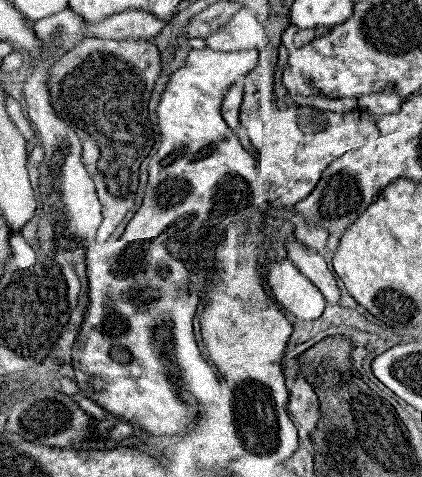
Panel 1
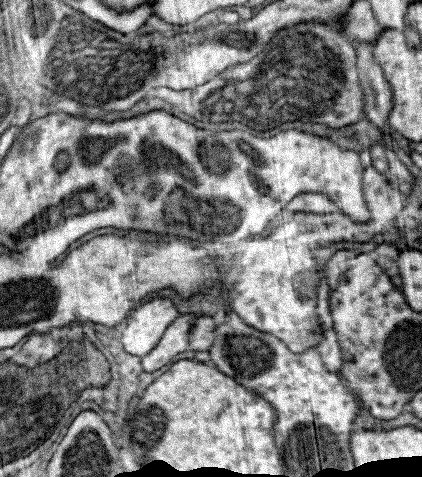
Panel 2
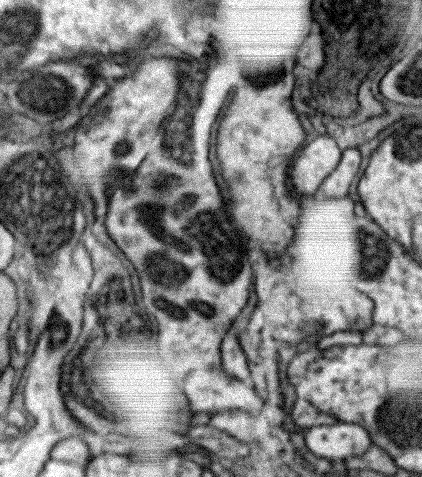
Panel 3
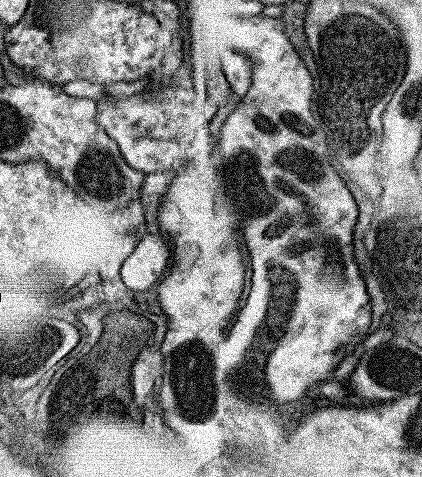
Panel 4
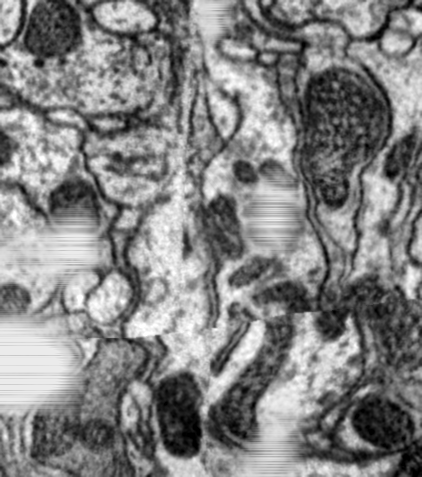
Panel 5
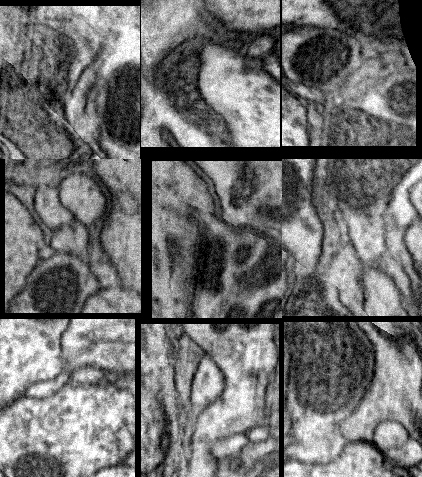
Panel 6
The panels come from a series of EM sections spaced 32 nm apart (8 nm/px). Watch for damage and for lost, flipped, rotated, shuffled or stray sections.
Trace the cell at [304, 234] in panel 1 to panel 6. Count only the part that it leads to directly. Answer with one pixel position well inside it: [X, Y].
[74, 237]

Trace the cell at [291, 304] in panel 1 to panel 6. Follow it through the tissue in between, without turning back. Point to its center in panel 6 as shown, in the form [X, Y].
[80, 192]

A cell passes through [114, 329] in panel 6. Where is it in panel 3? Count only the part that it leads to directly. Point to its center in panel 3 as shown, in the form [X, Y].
[312, 298]

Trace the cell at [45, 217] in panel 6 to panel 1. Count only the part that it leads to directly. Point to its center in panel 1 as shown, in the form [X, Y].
[311, 264]

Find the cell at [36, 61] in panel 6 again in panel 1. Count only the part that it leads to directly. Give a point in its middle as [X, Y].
[359, 451]

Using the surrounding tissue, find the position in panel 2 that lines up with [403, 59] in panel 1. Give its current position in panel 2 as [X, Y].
[379, 367]

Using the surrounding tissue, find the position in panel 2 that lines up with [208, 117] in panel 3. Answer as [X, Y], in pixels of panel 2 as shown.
[73, 235]

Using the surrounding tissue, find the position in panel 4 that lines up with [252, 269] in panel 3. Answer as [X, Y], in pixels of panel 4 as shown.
[212, 159]

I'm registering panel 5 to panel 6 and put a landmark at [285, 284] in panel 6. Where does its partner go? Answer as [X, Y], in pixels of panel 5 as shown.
[308, 195]

